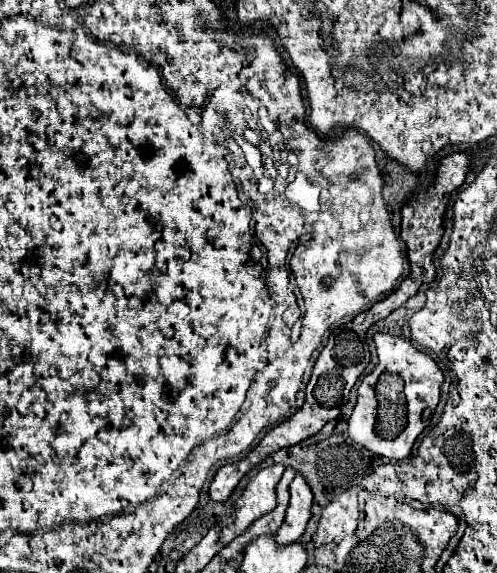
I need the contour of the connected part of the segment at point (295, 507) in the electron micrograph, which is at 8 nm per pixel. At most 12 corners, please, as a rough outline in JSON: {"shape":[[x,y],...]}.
{"shape":[[297,474],[291,502],[275,540],[295,542],[311,516],[311,488]]}

